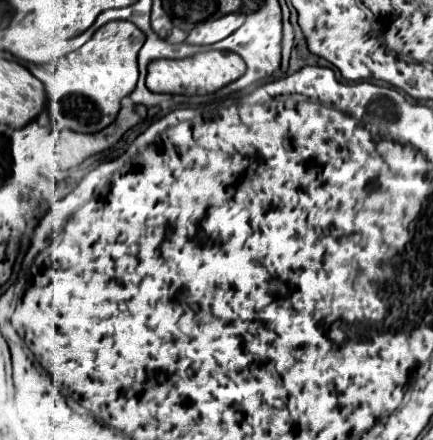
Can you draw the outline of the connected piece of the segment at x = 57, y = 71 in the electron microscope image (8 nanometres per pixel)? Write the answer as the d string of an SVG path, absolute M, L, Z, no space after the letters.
M112 21L102 25L88 43L72 51L60 65L44 67L24 63L26 69L38 77L50 97L50 121L52 131L72 129L80 133L96 133L106 129L120 111L122 97L134 91L138 81L138 51L144 45L146 35L130 21Z

